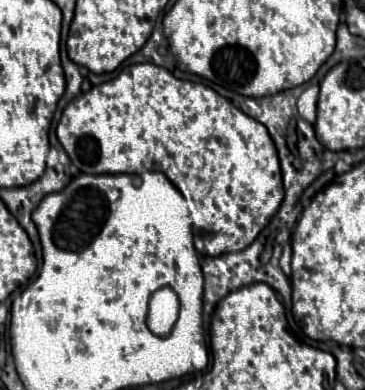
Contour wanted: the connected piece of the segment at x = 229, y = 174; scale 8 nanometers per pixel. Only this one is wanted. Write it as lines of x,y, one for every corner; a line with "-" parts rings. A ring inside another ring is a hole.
152,63
132,65
130,73
78,95
64,109
56,133
82,173
166,173
188,201
194,247
202,255
246,249
284,199
280,161
268,129
214,89
176,79

